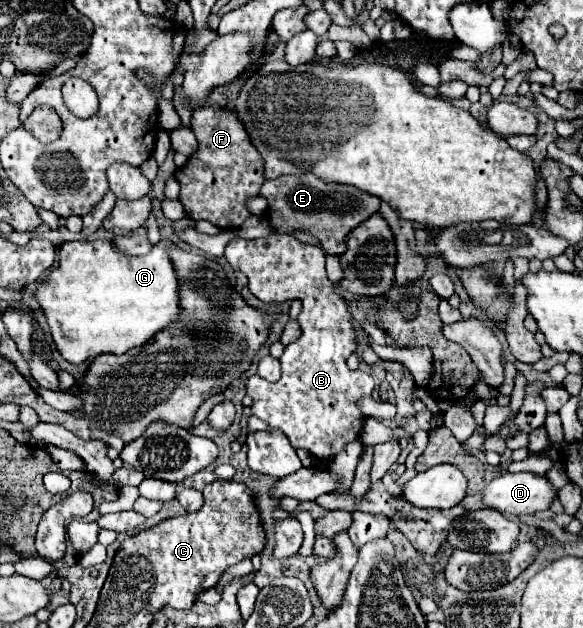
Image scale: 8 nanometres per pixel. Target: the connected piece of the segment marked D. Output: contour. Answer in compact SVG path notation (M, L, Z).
M502 471L482 487L482 503L510 515L532 515L536 511L544 511L550 507L554 497L556 491L548 479L534 473Z

